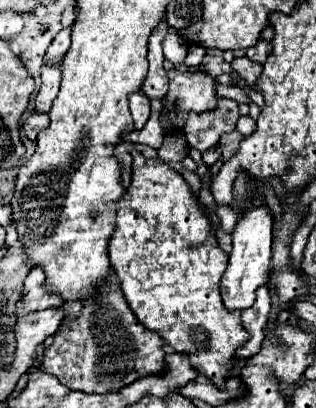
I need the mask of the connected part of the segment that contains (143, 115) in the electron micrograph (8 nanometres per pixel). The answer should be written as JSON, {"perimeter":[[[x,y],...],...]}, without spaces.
{"perimeter":[[[135,92],[133,96],[129,96],[129,110],[135,122],[135,128],[141,130],[145,126],[145,122],[149,120],[149,98],[143,92]]]}

